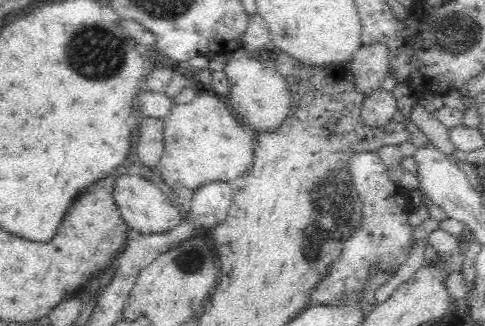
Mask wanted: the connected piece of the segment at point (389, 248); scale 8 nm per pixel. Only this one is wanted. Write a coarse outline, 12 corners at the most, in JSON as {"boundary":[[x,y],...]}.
{"boundary":[[377,152],[348,171],[363,218],[311,304],[360,302],[414,245],[410,202]]}

